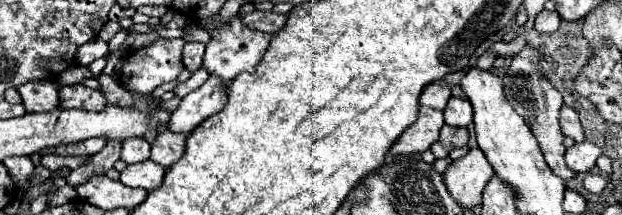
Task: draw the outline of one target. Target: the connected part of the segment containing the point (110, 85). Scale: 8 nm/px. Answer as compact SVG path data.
M102 73L102 75L98 77L98 81L100 81L100 85L102 85L102 93L106 95L108 103L118 105L118 101L120 101L122 105L132 105L132 95L130 95L124 87L120 87L120 85L116 83L116 79L112 79L112 77L108 77L108 75Z

